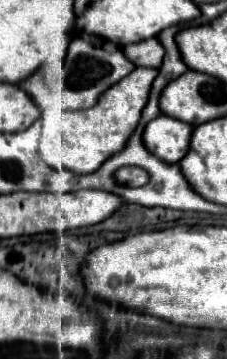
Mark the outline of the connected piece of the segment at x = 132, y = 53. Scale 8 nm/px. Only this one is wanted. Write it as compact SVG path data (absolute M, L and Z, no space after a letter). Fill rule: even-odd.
M145 39L141 43L133 43L129 47L123 47L125 57L137 65L137 67L159 67L161 59L163 59L163 51L161 51L161 43L157 43L157 39Z

